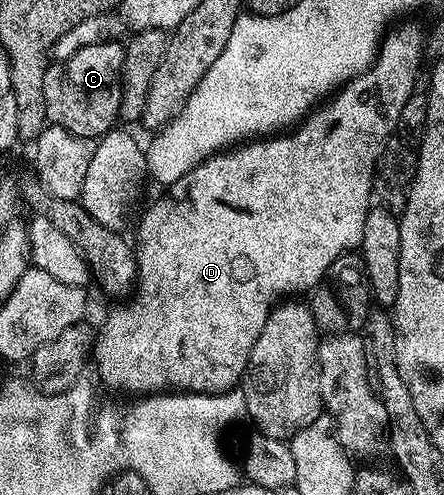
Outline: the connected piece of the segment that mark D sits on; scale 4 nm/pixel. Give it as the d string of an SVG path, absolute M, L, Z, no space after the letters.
M399 22L397 26L393 28L383 38L380 44L380 50L378 58L375 59L374 64L366 71L361 71L350 82L345 83L342 87L339 87L337 91L333 92L321 105L313 108L310 114L297 124L289 133L274 133L269 137L254 137L249 141L243 141L237 145L231 146L225 151L219 151L210 155L208 158L202 160L200 165L196 165L192 168L184 177L180 177L180 181L169 184L167 195L162 195L146 212L142 215L142 220L138 223L138 243L136 242L136 258L138 260L138 281L136 284L136 290L133 292L132 309L128 309L126 305L118 305L114 312L107 317L102 323L102 332L97 332L96 338L92 343L92 363L98 366L97 378L100 380L101 386L111 387L114 391L127 391L128 394L134 395L133 397L145 397L147 395L153 395L155 393L165 392L167 389L173 389L174 391L195 391L196 393L204 393L205 395L219 395L222 391L228 391L237 388L241 384L242 376L246 374L246 366L248 365L248 357L252 353L252 345L256 345L256 337L260 337L260 329L264 329L264 325L268 321L270 316L270 310L276 306L279 301L285 300L287 297L294 297L297 291L309 292L311 289L318 286L322 282L322 279L328 273L328 269L336 260L343 258L347 253L354 253L362 246L362 238L364 237L364 221L368 217L372 206L372 192L374 191L374 172L376 170L376 164L378 162L378 155L382 151L382 146L399 130L399 123L401 121L401 110L404 105L407 104L408 99L416 92L416 86L414 82L418 79L418 70L422 67L422 51L424 55L424 31L421 31L414 23L402 23Z

